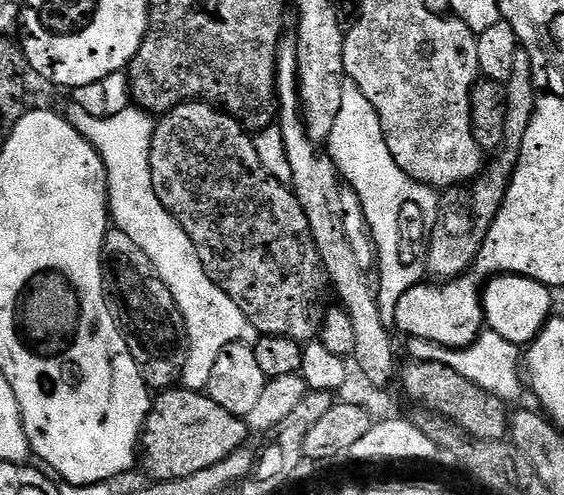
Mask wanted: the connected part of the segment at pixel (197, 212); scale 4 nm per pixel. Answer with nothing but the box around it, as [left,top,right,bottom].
[150,102,328,344]

